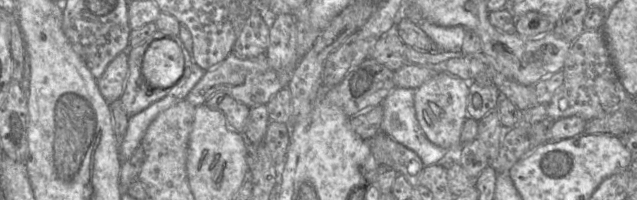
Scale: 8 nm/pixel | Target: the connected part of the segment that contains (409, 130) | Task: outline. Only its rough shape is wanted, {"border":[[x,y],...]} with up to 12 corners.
{"border":[[415,89],[383,100],[381,131],[415,152],[425,166],[447,150],[422,131]]}

